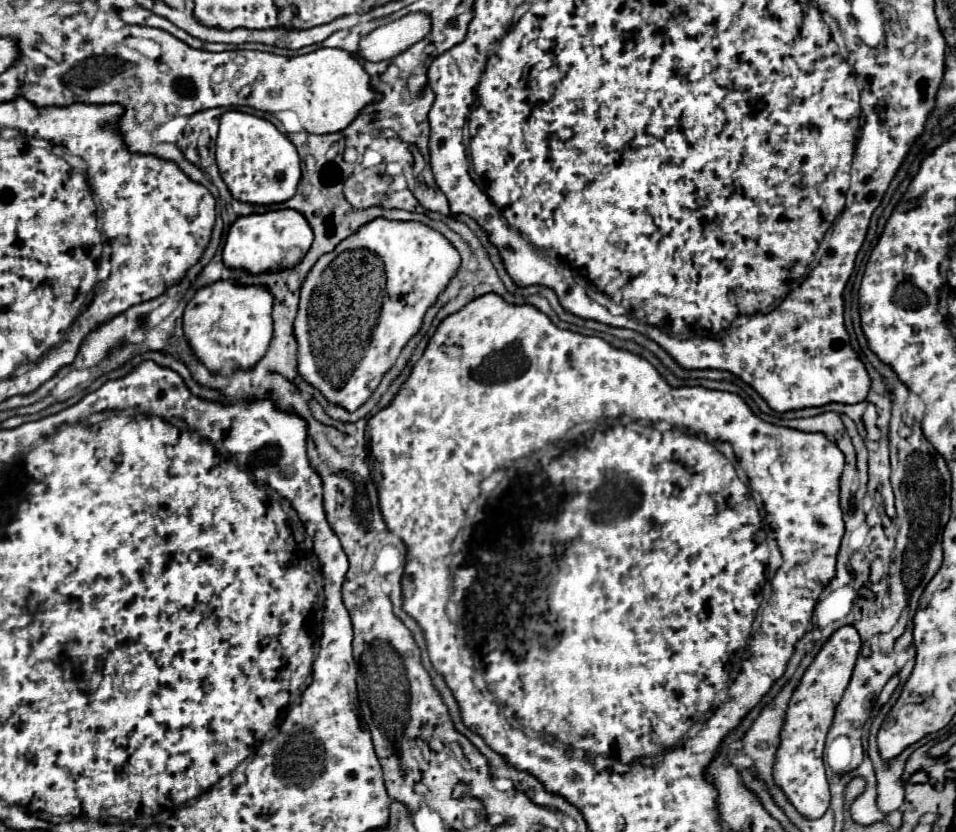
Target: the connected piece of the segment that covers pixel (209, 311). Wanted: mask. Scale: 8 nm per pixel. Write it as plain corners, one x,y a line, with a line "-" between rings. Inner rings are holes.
217,281
215,285
199,289
187,303
183,333
193,355
211,375
219,375
229,359
237,371
249,371
265,357
273,339
271,307
273,297
263,287
241,287
233,281

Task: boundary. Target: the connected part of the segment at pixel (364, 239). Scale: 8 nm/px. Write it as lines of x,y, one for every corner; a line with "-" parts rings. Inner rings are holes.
377,217
365,225
361,225
351,237
343,239
333,251
325,253
319,257
319,261
313,265
313,269
307,273
303,285
301,285
301,305
299,305
299,313
297,313
297,325
295,325
295,333
297,333
297,371
299,375
309,383
313,385
317,391
323,393
323,397
337,405
337,407
343,407
345,411
355,411
359,409
371,395
373,391
379,387
383,375
395,365
401,349
409,343
409,339
413,335
419,333
421,325
423,325
423,317
427,313
427,309
431,305
435,305
435,301
439,299
439,295
447,289
447,285
451,283
451,279
457,275
457,269
461,265
461,255
459,251
449,243
449,239
445,235
441,235
439,231
419,223
419,221
389,221
385,217
-
355,249
359,251
367,251
367,255
361,255
359,259
355,259

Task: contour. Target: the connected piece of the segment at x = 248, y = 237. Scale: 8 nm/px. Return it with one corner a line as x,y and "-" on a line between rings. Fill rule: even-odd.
279,209
263,215
247,215
239,217
231,225
227,243
223,247
223,263
229,269
241,269
253,275
279,273
283,269
295,267
305,257
311,243
313,243
313,231
307,219
299,211

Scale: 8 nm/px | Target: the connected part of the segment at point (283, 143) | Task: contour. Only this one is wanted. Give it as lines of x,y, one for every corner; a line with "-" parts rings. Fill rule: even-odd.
227,111
221,117
217,167
231,195
237,201
255,205
271,205
291,199
301,179
301,163
295,145
267,119
239,111

